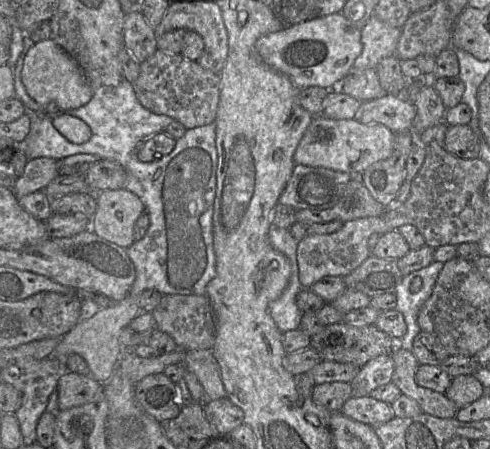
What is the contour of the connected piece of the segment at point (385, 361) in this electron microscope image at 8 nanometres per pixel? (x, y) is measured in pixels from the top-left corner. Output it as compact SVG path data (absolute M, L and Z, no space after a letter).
M391 355L378 356L363 365L350 382L353 397L369 396L374 389L391 382L394 361Z

